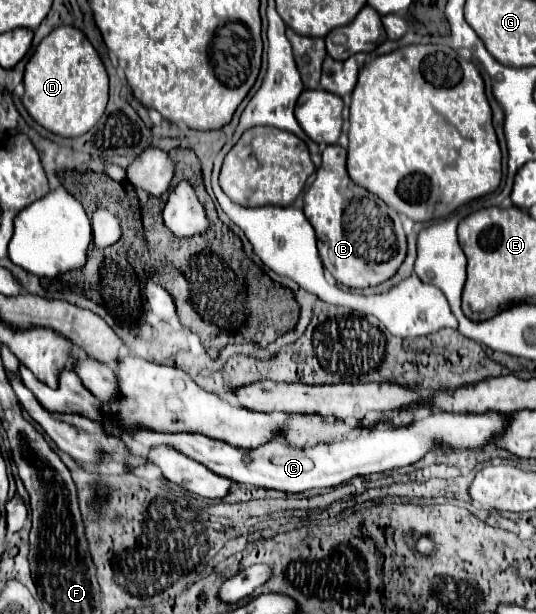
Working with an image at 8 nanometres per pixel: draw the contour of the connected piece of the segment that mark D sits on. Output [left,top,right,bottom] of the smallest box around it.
[23,26,107,136]

